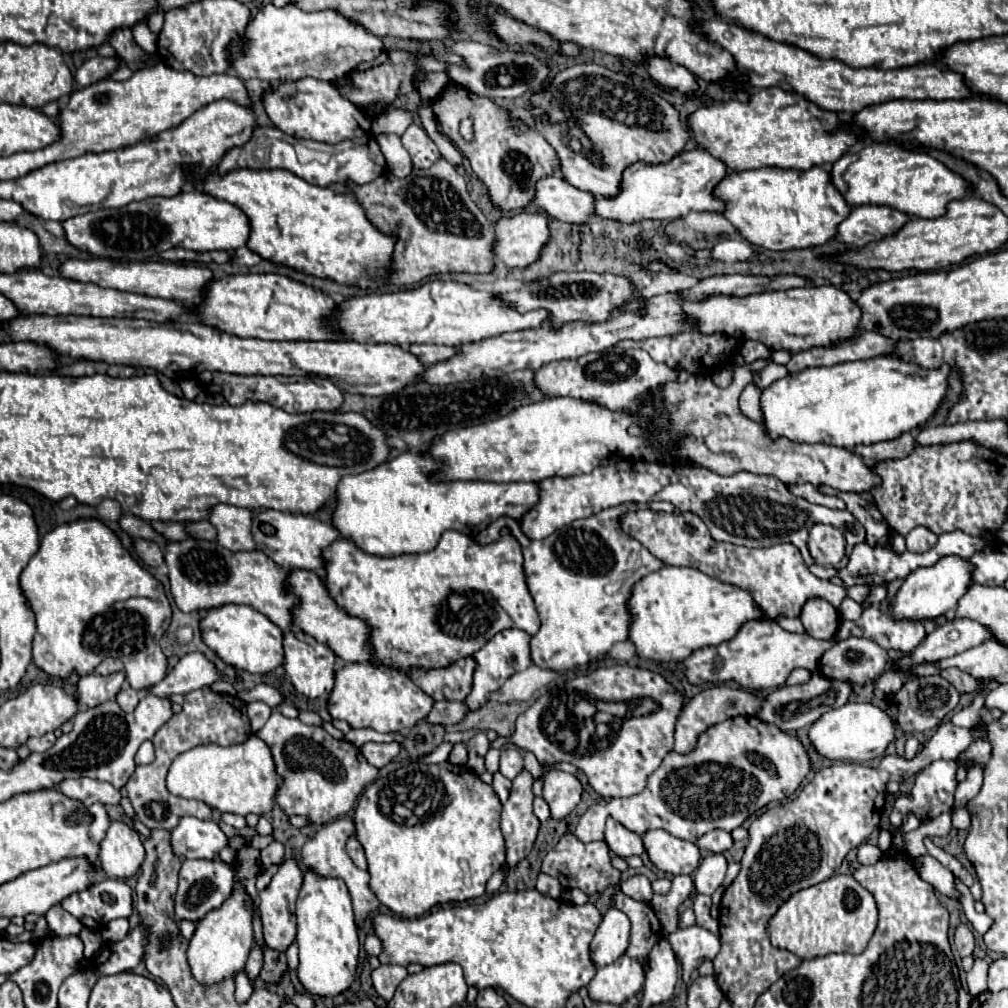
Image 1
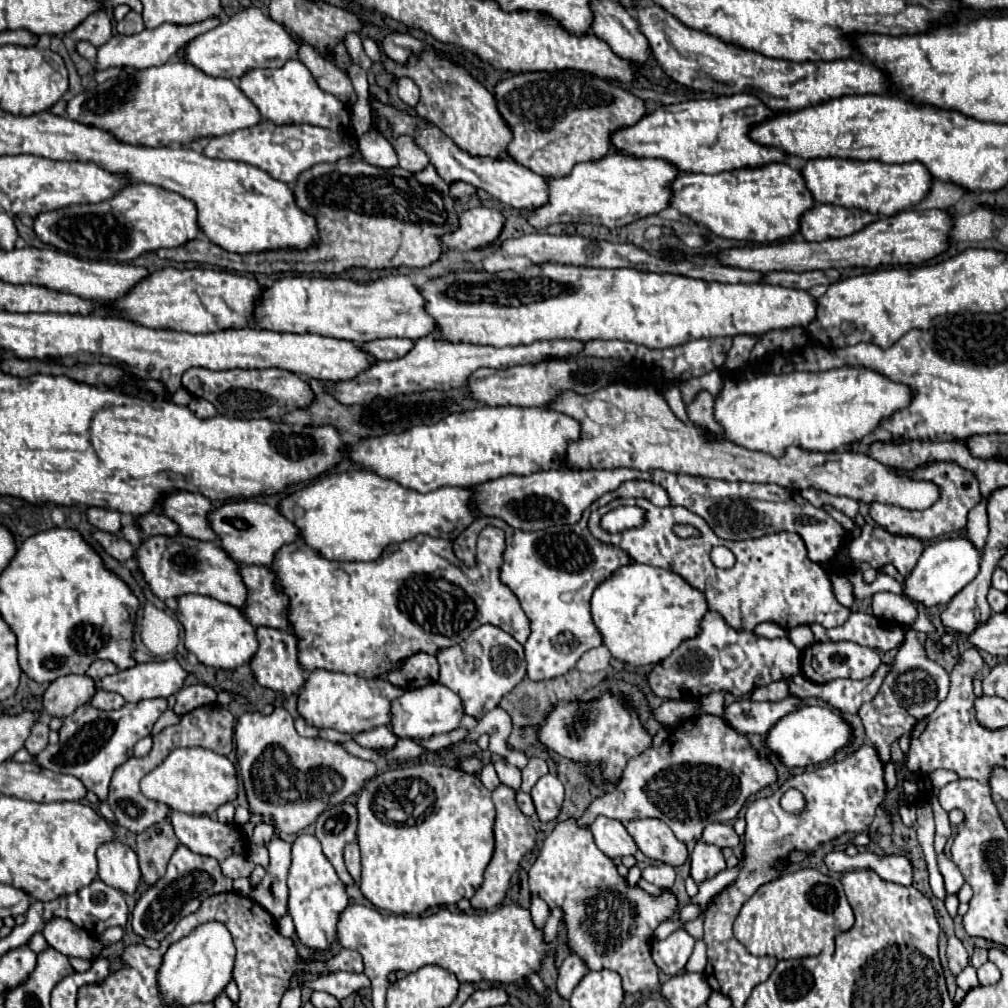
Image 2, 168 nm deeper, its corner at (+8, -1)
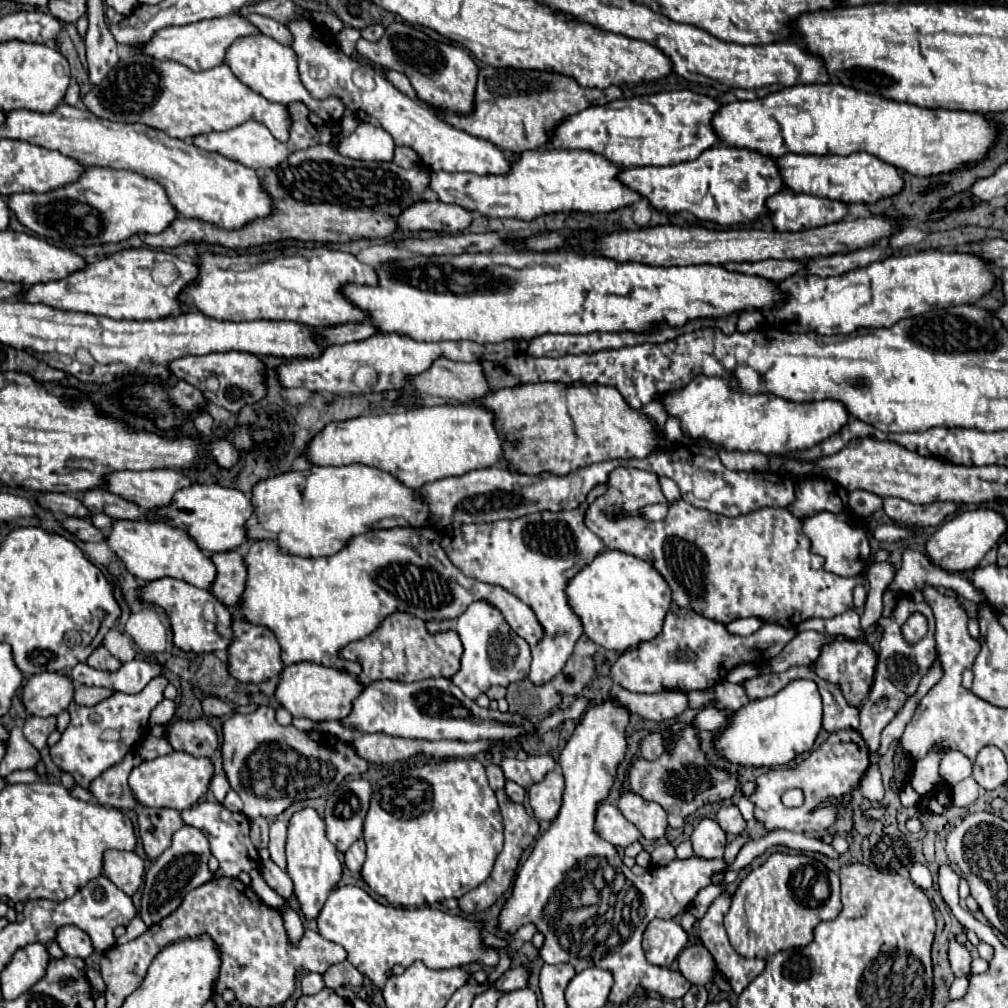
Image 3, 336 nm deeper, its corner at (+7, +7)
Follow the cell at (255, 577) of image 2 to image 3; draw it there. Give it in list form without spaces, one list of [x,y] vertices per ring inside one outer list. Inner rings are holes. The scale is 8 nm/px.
[[[222,552],[212,554],[212,560],[218,568],[218,580],[212,588],[214,596],[218,596],[218,600],[224,602],[228,608],[238,608],[248,578],[248,566],[244,562],[244,556],[238,552]]]

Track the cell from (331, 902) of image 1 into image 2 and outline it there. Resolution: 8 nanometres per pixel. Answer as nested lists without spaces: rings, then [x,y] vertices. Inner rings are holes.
[[[299,834],[297,840],[293,842],[287,886],[289,886],[287,908],[295,922],[299,940],[309,948],[317,948],[317,950],[329,948],[329,944],[335,942],[335,924],[339,912],[349,904],[349,898],[345,894],[345,886],[339,880],[335,868],[323,854],[315,834]]]

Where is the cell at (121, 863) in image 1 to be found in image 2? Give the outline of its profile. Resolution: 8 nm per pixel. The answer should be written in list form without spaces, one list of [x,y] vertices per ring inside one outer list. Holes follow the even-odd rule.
[[[117,840],[103,844],[97,850],[97,860],[99,860],[99,878],[105,884],[125,894],[135,894],[137,884],[141,880],[141,870],[137,854],[129,846],[123,846]]]

